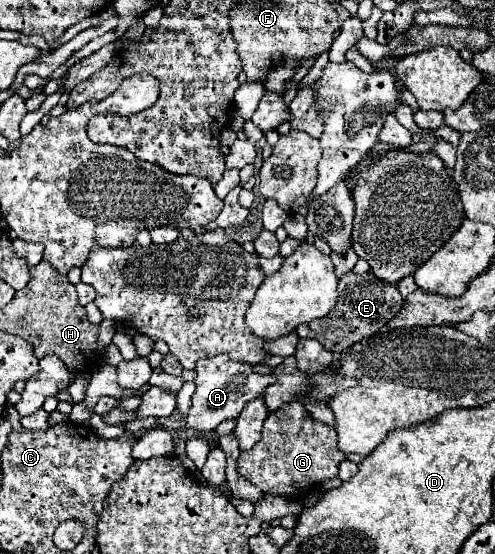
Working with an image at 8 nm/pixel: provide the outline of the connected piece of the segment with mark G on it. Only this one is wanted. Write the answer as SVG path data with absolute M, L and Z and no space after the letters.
M287 403L277 413L269 413L263 425L263 437L249 451L243 451L239 457L239 473L257 485L263 493L281 495L281 497L305 497L307 489L323 479L333 479L339 473L339 463L345 459L345 453L337 447L337 431L315 421L301 403Z

